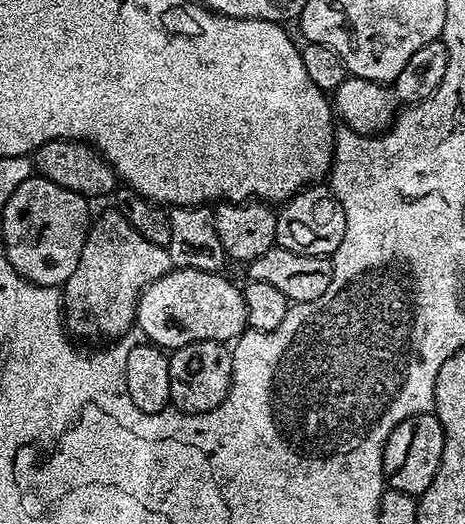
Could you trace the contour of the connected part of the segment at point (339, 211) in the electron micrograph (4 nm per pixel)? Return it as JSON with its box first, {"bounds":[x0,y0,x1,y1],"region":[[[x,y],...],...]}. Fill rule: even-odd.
{"bounds":[276,182,347,257],"region":[[[318,182],[294,192],[280,205],[277,212],[276,247],[286,248],[300,256],[332,257],[333,252],[339,250],[339,242],[343,242],[346,230],[347,218],[343,214],[343,206],[328,186]]]}

